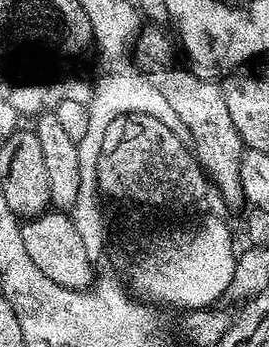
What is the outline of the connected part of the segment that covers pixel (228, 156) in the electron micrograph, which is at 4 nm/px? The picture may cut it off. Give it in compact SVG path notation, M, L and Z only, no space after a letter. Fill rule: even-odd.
M161 25L142 26L131 52L132 58L137 58L136 70L149 77L155 89L159 89L159 93L163 93L163 97L167 97L167 102L175 108L175 113L179 113L179 118L186 123L187 129L191 129L191 150L208 182L217 186L214 188L216 194L220 195L222 204L226 208L246 206L243 185L239 181L243 144L239 129L235 129L235 121L231 121L227 101L223 101L223 93L216 82L208 83L205 80L208 78L192 70L181 71L180 65L176 63L177 55L173 52L174 36L169 36L165 30Z

